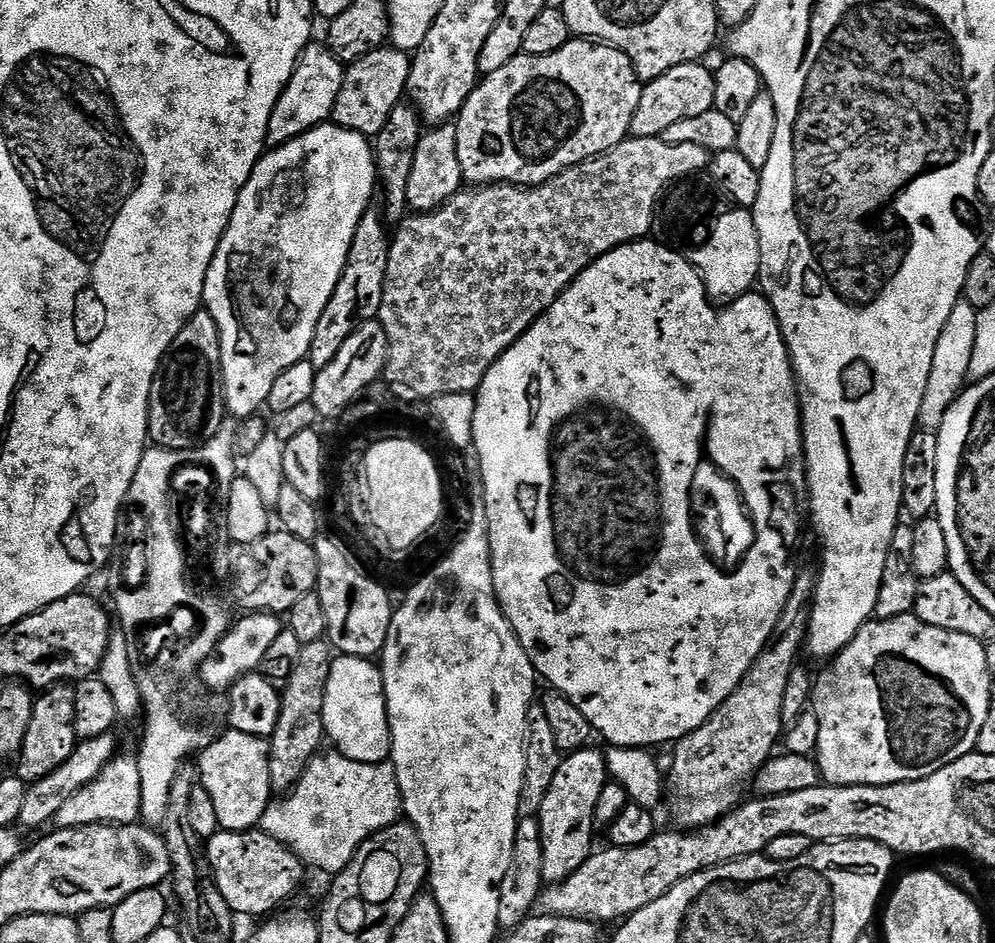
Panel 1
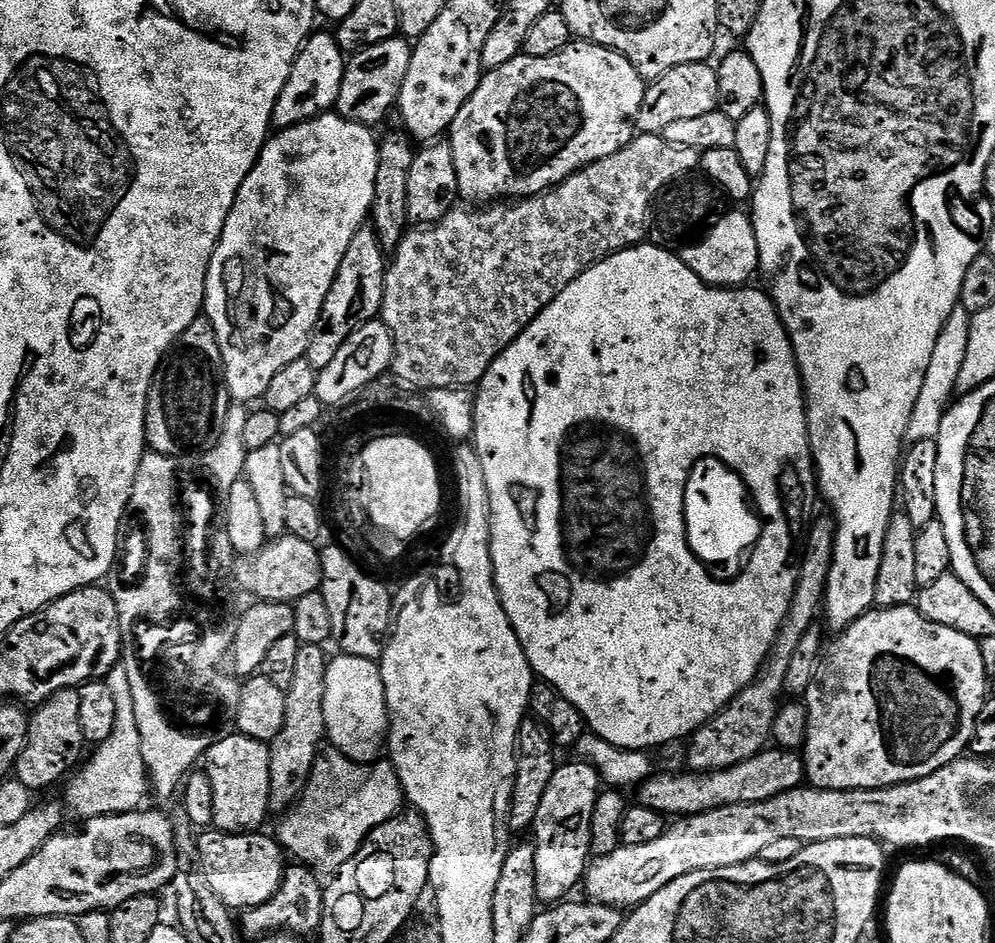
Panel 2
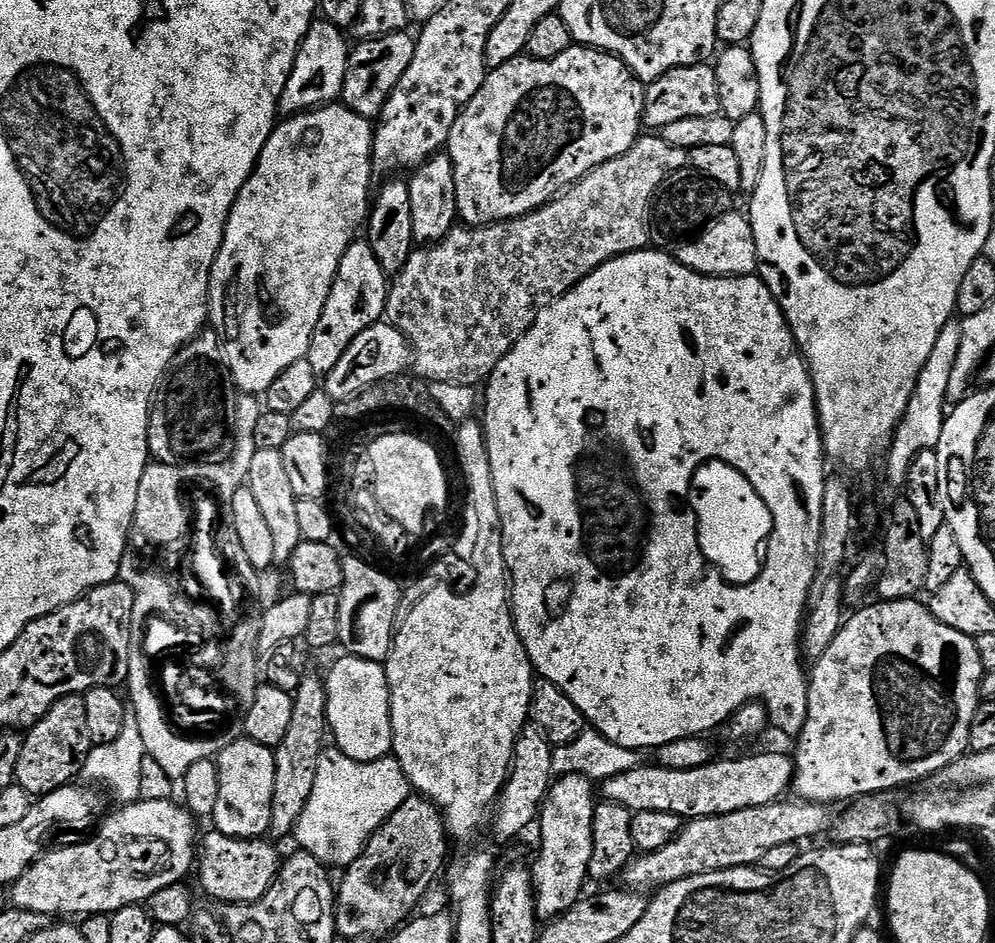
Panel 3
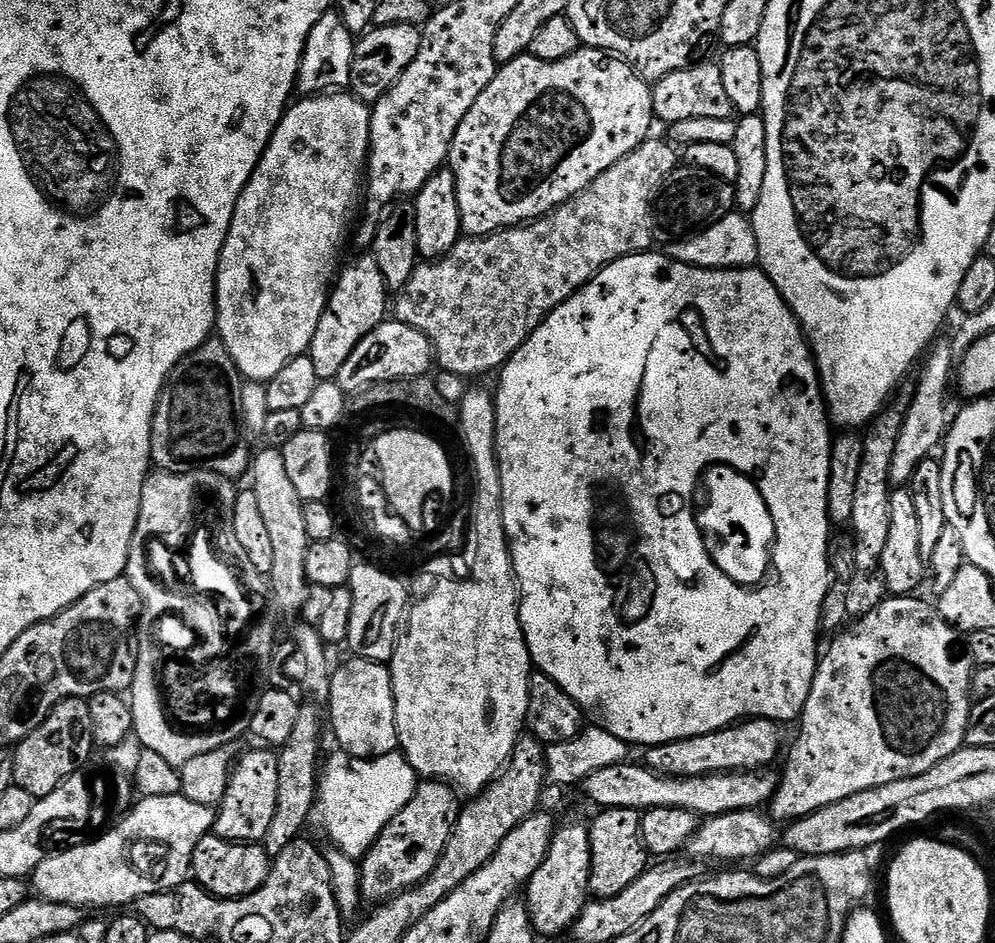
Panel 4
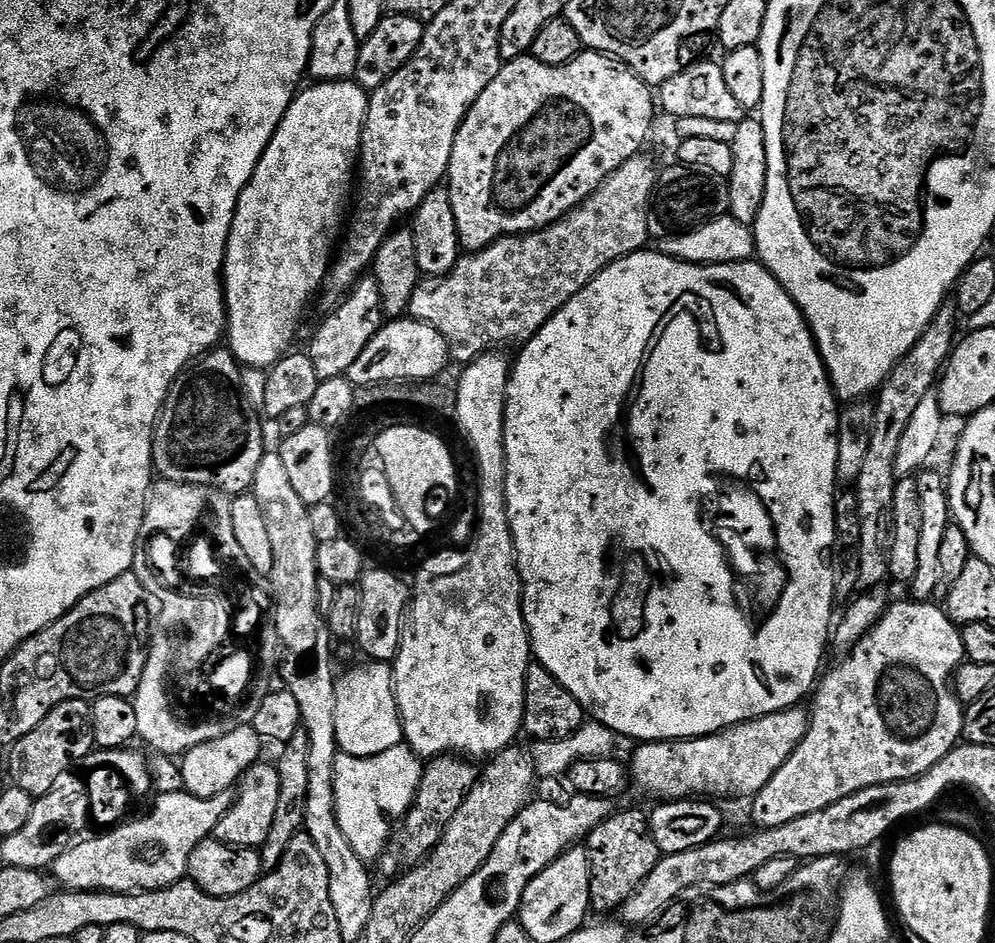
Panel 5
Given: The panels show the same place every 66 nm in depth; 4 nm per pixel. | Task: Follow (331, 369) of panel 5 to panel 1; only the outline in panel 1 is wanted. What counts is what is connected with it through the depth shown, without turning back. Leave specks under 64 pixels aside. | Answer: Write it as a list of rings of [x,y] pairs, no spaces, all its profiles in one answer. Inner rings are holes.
[[[375,210],[365,212],[362,222],[358,222],[358,230],[354,230],[354,242],[350,246],[342,278],[330,302],[326,302],[326,310],[322,310],[322,318],[318,318],[318,326],[314,330],[314,342],[310,342],[306,359],[316,369],[334,362],[334,354],[338,354],[338,350],[346,346],[346,338],[350,338],[350,334],[358,331],[363,324],[373,323],[379,317],[389,247],[390,228],[383,215]]]

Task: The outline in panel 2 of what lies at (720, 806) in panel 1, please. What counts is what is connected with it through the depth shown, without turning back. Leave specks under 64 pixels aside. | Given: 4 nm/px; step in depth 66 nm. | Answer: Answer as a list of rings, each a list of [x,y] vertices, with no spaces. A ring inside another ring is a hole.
[[[831,515],[820,516],[812,524],[812,529],[808,532],[808,545],[804,548],[804,557],[799,557],[798,571],[796,573],[796,593],[790,602],[790,610],[784,619],[784,625],[780,628],[780,635],[776,642],[776,647],[772,649],[772,655],[768,657],[761,673],[755,680],[751,680],[738,695],[736,695],[727,706],[712,717],[708,723],[704,724],[697,732],[693,732],[690,737],[692,745],[688,748],[687,766],[693,773],[714,772],[720,769],[732,767],[735,764],[746,762],[747,759],[754,758],[763,750],[769,747],[776,731],[776,716],[781,710],[784,696],[784,683],[788,680],[788,671],[792,668],[792,659],[796,656],[796,651],[800,648],[800,643],[808,636],[808,631],[816,624],[816,619],[821,619],[824,607],[824,595],[828,589],[828,579],[830,570],[834,562],[834,548],[836,546],[836,521]]]

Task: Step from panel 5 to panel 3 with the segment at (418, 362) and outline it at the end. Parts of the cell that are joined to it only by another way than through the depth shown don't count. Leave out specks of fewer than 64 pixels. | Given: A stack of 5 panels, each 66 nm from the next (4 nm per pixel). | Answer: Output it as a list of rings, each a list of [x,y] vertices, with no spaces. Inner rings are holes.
[[[381,322],[371,324],[354,342],[350,342],[350,350],[342,354],[342,359],[338,361],[338,366],[330,370],[326,378],[326,391],[330,398],[337,402],[350,400],[353,396],[363,392],[366,388],[371,388],[380,380],[391,380],[399,377],[400,372],[410,364],[410,345],[405,336],[393,324]]]

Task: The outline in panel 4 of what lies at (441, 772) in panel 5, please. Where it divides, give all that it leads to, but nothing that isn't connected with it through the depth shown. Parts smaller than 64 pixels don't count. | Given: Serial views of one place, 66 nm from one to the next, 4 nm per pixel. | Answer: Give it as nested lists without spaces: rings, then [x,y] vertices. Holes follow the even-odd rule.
[[[417,783],[414,794],[378,834],[372,848],[359,861],[360,895],[365,901],[383,902],[422,883],[438,866],[452,828],[462,811],[462,800],[451,784]]]

